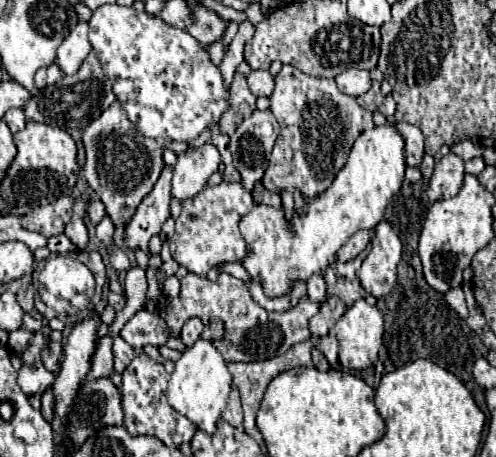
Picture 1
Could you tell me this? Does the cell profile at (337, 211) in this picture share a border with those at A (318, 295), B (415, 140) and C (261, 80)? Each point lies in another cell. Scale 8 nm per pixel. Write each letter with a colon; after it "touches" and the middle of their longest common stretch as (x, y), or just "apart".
A: touches (314, 274)
B: touches (403, 140)
C: apart

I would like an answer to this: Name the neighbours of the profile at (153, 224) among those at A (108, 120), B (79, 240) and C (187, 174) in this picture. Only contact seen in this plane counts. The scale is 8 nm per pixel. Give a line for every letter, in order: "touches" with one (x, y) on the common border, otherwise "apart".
A: touches (143, 198)
B: apart
C: touches (171, 181)

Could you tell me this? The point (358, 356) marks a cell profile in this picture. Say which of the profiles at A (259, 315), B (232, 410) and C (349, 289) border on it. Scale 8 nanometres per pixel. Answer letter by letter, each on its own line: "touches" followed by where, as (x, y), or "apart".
A: apart
B: apart
C: touches (356, 300)

